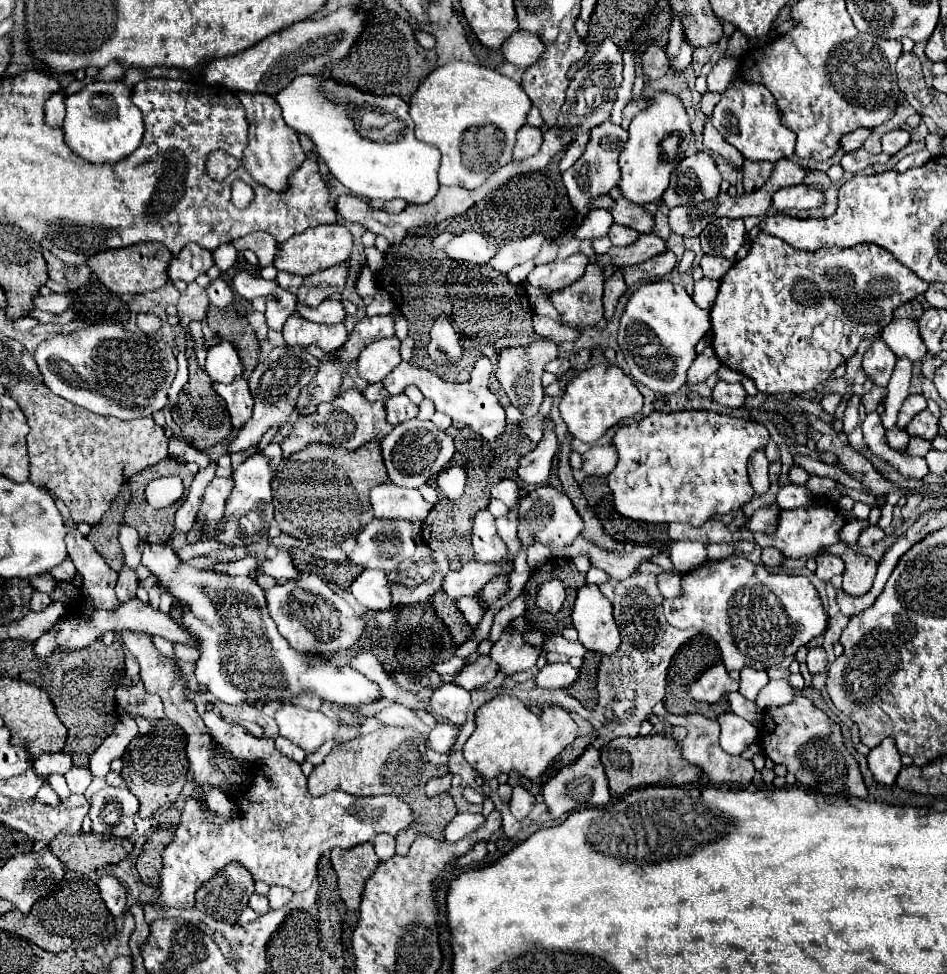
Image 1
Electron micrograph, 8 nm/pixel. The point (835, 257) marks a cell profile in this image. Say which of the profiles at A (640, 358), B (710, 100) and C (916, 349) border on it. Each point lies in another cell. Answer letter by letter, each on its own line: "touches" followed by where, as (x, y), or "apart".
A: touches (710, 320)
B: apart
C: touches (886, 325)

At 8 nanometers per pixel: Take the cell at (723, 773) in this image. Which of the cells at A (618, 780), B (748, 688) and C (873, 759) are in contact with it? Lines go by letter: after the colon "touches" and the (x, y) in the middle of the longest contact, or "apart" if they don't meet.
A: touches (688, 760)
B: apart
C: apart

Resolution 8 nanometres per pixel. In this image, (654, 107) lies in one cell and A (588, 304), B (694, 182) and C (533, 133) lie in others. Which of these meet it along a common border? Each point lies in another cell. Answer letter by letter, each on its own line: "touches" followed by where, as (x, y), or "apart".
A: apart
B: touches (669, 178)
C: apart

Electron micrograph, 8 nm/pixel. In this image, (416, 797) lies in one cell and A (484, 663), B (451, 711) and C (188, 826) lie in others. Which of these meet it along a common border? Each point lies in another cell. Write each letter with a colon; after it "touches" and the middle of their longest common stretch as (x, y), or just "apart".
A: apart
B: apart
C: touches (369, 795)

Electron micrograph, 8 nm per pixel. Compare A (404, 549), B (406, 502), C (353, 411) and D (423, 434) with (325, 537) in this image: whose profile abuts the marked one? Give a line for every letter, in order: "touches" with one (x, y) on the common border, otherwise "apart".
A: touches (363, 526)
B: touches (369, 496)
C: touches (333, 445)
D: touches (383, 460)

